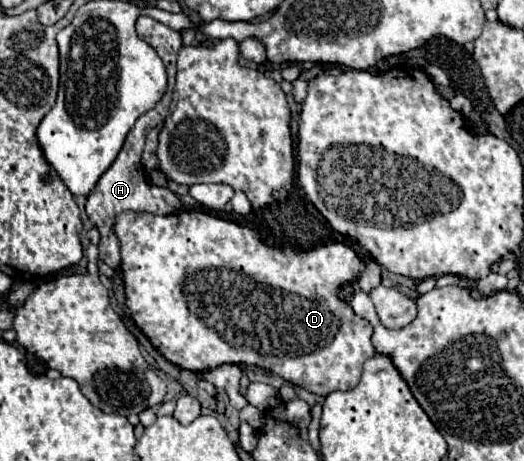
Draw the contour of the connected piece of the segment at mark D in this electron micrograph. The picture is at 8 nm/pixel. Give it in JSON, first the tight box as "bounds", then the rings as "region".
{"bounds":[115,209,375,397],"region":[[[191,209],[191,211],[181,211],[175,215],[151,215],[151,213],[121,213],[115,221],[115,233],[121,241],[121,271],[123,271],[123,281],[125,281],[125,295],[127,295],[127,307],[131,309],[131,317],[135,321],[135,325],[149,337],[149,341],[153,343],[153,347],[157,347],[157,351],[171,361],[173,365],[181,367],[181,369],[189,369],[189,371],[203,371],[203,369],[213,369],[219,367],[223,363],[235,363],[235,365],[257,365],[263,367],[279,377],[283,377],[285,381],[299,385],[315,395],[327,397],[331,391],[349,391],[353,389],[359,379],[361,379],[361,369],[363,363],[375,355],[375,349],[371,347],[371,325],[365,319],[359,319],[353,311],[351,305],[341,301],[337,297],[337,289],[349,281],[355,281],[361,271],[365,269],[365,263],[357,257],[357,253],[337,241],[329,241],[325,239],[323,243],[319,243],[313,249],[297,249],[291,245],[283,245],[281,249],[271,247],[267,243],[261,241],[259,233],[251,227],[243,227],[237,225],[229,219],[221,219],[217,215],[211,215],[207,211],[201,209]]]}

